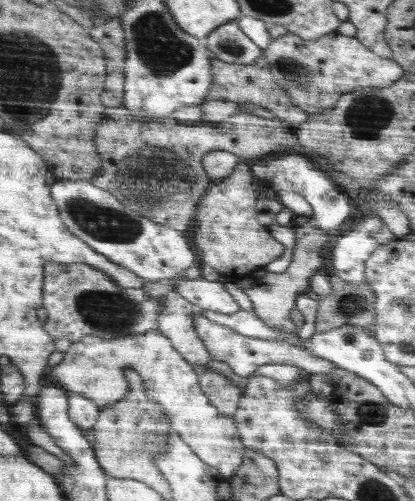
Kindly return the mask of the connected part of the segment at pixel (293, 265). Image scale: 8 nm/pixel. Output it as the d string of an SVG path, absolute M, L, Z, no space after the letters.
M296 215L294 217L294 228L299 235L299 244L293 251L289 268L281 274L266 273L265 276L258 278L258 282L253 281L251 287L243 289L245 296L252 302L253 312L257 318L261 319L271 329L283 331L287 335L298 333L299 329L295 328L295 324L289 320L289 314L295 306L295 298L303 295L311 287L311 278L315 275L315 270L319 266L323 266L319 250L327 241L331 240L324 230L314 225L311 217Z

